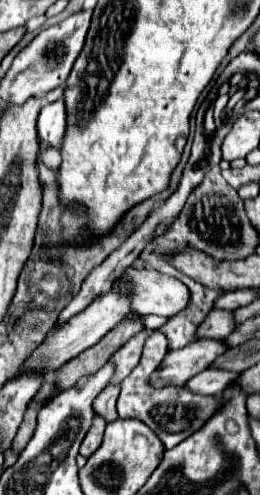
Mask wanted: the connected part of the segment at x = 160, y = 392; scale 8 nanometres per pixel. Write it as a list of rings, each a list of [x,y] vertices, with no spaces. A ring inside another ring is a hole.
[[[154,332],[144,346],[144,354],[140,364],[132,370],[132,374],[122,382],[122,392],[118,398],[118,416],[120,418],[138,418],[146,422],[162,440],[166,448],[172,448],[186,440],[190,434],[200,430],[212,414],[216,414],[222,406],[222,392],[220,394],[192,394],[186,386],[164,386],[164,388],[154,388],[148,378],[152,372],[156,372],[168,352],[168,338],[162,332]]]

